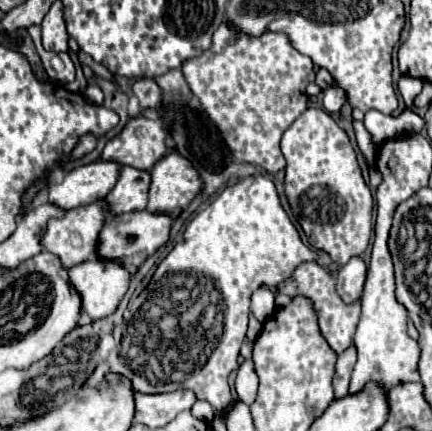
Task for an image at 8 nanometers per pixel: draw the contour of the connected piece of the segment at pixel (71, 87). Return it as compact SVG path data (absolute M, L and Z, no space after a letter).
M69 49L68 54L76 68L76 79L74 82L64 85L64 87L70 92L83 93L87 88L88 82L82 72L81 63L78 56L71 49Z

